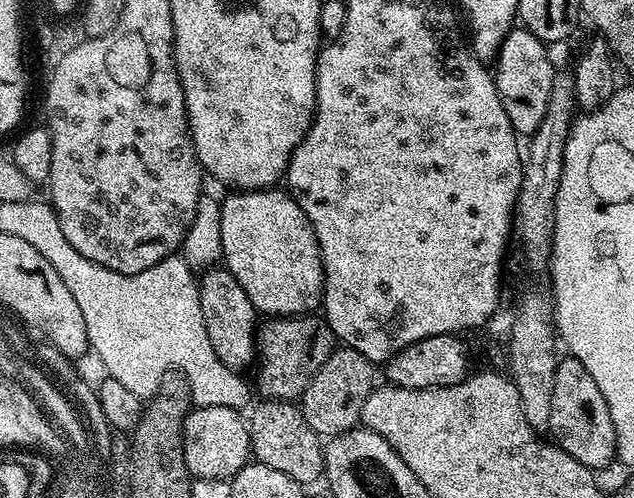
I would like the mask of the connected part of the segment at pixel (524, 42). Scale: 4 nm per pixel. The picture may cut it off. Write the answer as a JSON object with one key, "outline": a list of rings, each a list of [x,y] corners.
{"outline":[[[514,26],[503,38],[501,48],[495,57],[495,65],[491,75],[497,84],[497,93],[503,102],[503,110],[511,122],[518,137],[528,138],[535,130],[539,130],[539,122],[543,122],[543,114],[547,114],[547,102],[551,98],[551,86],[555,69],[549,57],[550,49],[544,40],[539,39],[524,26]]]}

